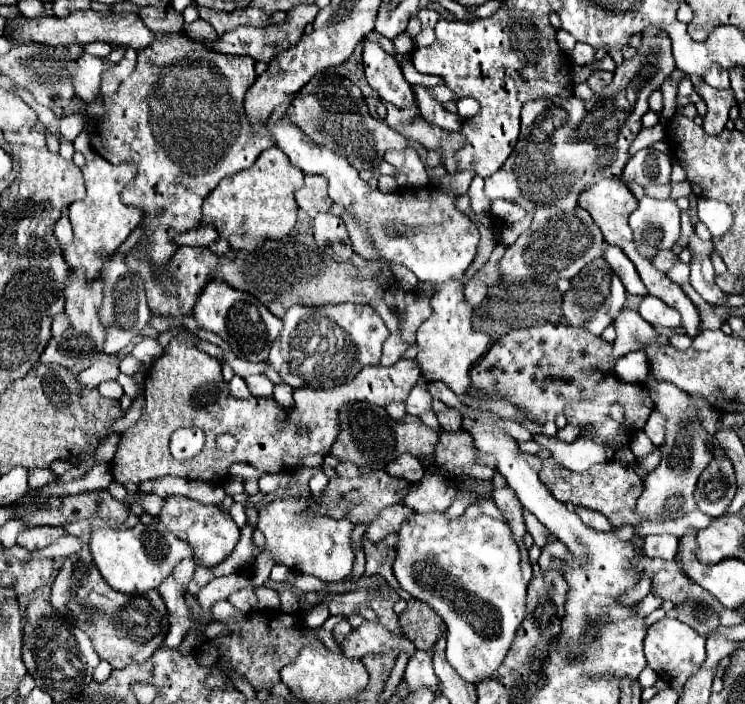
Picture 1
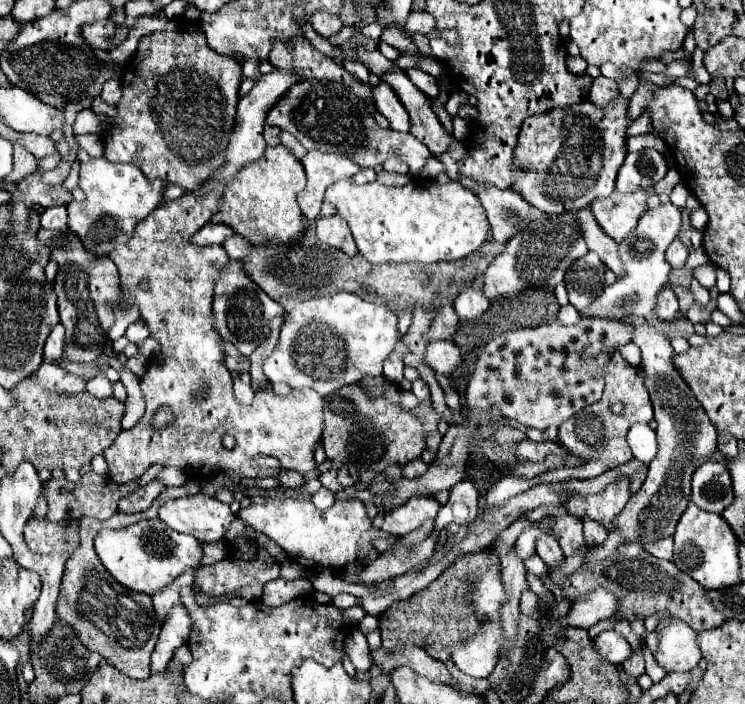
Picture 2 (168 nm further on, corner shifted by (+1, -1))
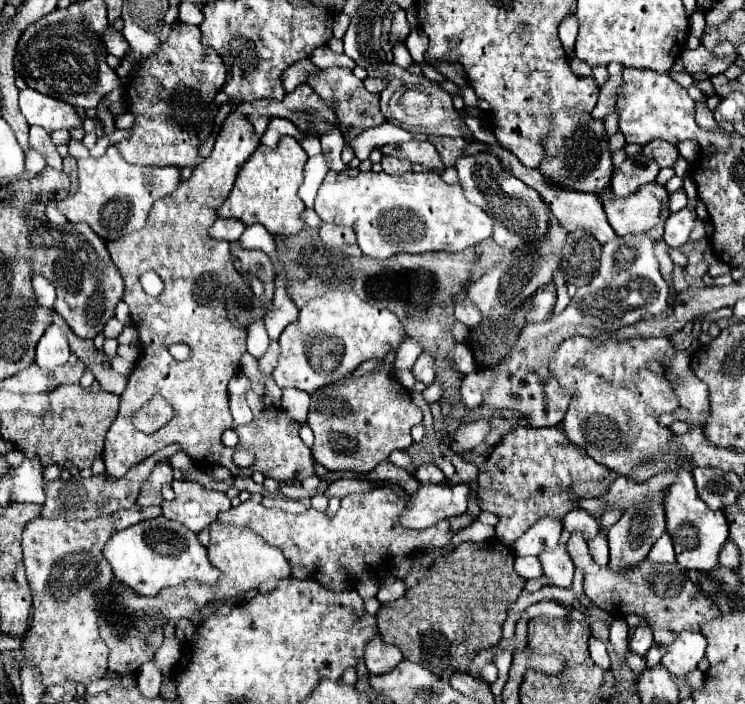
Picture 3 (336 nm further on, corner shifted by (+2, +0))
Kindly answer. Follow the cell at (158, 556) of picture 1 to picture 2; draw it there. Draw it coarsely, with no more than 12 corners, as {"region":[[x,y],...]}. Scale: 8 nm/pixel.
{"region":[[159,519],[101,529],[95,551],[115,581],[149,595],[203,557]]}

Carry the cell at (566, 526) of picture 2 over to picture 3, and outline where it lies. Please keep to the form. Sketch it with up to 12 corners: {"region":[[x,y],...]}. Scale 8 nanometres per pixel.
{"region":[[578,532],[566,550],[592,604],[650,620],[658,646],[720,616],[676,562],[622,574],[590,564]]}

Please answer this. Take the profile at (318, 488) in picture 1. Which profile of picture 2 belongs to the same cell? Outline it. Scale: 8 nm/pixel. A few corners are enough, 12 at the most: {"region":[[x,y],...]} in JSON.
{"region":[[327,487],[311,497],[319,509],[329,509],[335,503],[335,493]]}

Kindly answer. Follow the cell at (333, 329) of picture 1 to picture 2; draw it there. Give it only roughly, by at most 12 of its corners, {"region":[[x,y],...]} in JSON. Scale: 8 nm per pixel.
{"region":[[353,293],[287,313],[271,383],[331,395],[381,375],[397,315]]}

